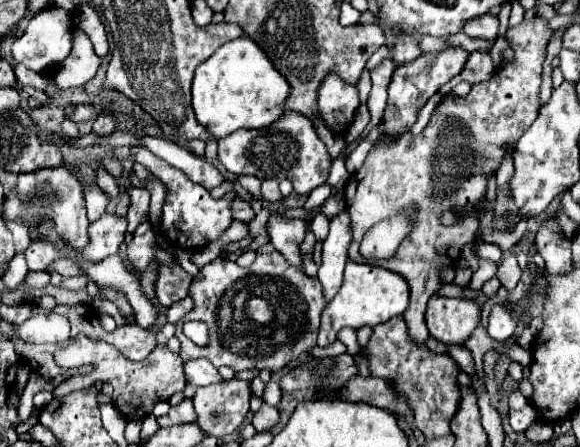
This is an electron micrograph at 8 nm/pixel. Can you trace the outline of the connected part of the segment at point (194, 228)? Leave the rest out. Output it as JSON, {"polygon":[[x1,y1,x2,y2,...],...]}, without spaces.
{"polygon":[[131,146,129,148,129,154,131,158,145,166,151,174,155,174,157,178,163,178,163,184,167,186,167,202,163,206,163,216,161,216,161,232,165,238,173,240,177,246,181,248,203,248,205,244,217,240,227,228,229,224,233,222,231,220,231,200,233,200,233,194,225,194,221,200,213,200,211,194,201,186,201,184,195,184,191,182,185,172,169,166,165,160,157,158,149,148,145,146]]}

